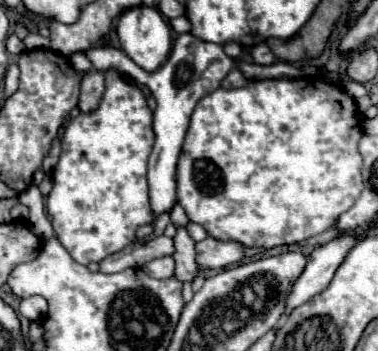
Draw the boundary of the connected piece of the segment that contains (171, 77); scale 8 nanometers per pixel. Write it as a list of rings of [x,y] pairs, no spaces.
[[[190,33],[178,35],[172,47],[172,53],[168,61],[154,73],[146,73],[138,65],[134,65],[120,49],[114,47],[92,47],[84,51],[84,55],[92,61],[96,69],[118,69],[124,77],[132,79],[134,83],[146,85],[154,99],[156,99],[156,109],[154,109],[154,133],[156,133],[156,143],[150,153],[150,163],[148,163],[148,185],[150,185],[150,207],[154,217],[162,213],[170,213],[172,207],[176,205],[176,165],[178,165],[178,155],[190,125],[190,115],[196,107],[196,103],[210,91],[220,87],[220,81],[230,73],[230,69],[236,67],[234,59],[230,59],[220,45],[214,43],[204,43],[192,37]]]

